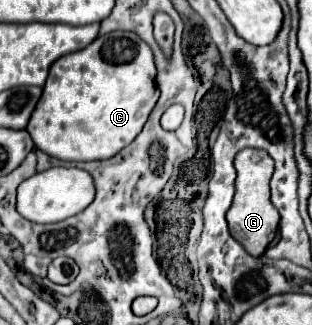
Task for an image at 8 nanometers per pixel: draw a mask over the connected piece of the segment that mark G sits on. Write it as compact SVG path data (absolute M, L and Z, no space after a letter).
M245 148L235 158L235 170L237 170L237 192L233 198L233 204L227 212L227 224L229 234L255 258L263 256L271 240L275 238L277 226L279 226L279 212L271 204L269 196L269 180L273 174L273 158L265 150Z

